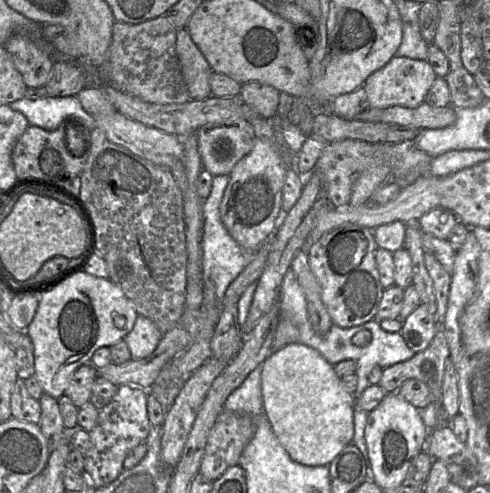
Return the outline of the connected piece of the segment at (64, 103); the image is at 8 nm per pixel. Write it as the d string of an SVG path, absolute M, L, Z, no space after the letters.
M46 96L38 100L21 98L9 106L22 113L29 125L53 131L65 122L78 122L89 131L97 127L96 119L82 107L77 96Z

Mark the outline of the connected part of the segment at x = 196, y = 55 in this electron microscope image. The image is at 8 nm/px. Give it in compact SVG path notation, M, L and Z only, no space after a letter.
M185 28L177 29L176 54L191 99L203 100L212 95L210 89L212 69Z

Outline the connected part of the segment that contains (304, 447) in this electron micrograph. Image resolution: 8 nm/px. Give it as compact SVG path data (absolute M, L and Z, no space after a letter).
M292 343L273 351L262 365L261 391L264 412L279 442L293 461L305 466L328 466L346 445L352 443L355 397L344 388L333 365L315 349Z

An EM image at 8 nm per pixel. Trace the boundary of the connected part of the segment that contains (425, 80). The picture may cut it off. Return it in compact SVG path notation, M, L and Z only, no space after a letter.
M395 55L384 67L372 73L363 84L369 108L402 106L416 108L425 101L437 76L428 60L416 60Z

